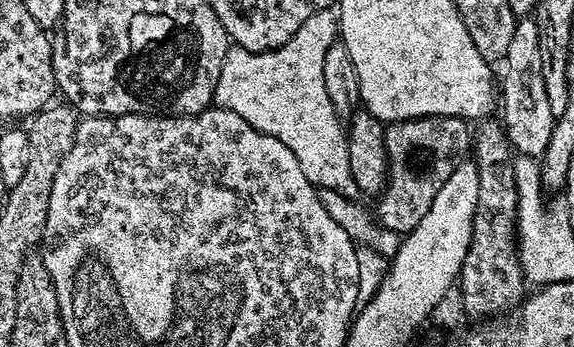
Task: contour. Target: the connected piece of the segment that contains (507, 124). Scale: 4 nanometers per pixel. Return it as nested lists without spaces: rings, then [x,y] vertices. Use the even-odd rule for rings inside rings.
[[[535,16],[521,17],[514,27],[514,36],[510,39],[510,51],[506,51],[502,62],[504,68],[504,81],[498,85],[498,105],[504,108],[502,124],[504,133],[508,136],[508,143],[517,154],[524,157],[543,158],[546,147],[550,147],[550,135],[556,126],[554,111],[550,111],[550,102],[546,96],[546,79],[542,79],[542,43],[540,42],[540,31]]]

